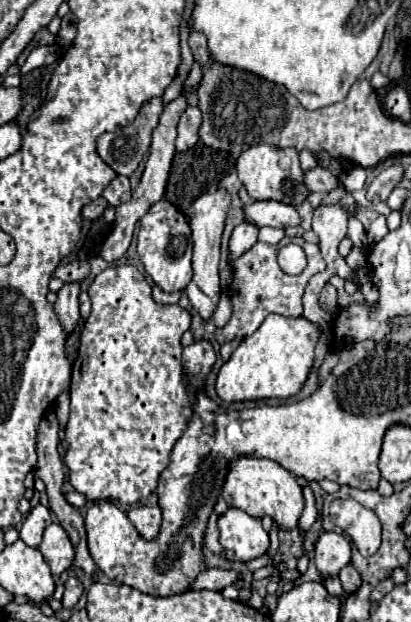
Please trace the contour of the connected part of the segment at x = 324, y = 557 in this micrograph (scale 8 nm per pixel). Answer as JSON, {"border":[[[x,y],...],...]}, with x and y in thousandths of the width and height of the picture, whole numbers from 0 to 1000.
{"border":[[[783,857],[774,873],[769,873],[769,912],[774,912],[774,921],[783,924],[783,931],[822,928],[827,915],[842,912],[847,905],[852,905],[852,873],[837,867],[837,860],[827,860],[827,857]]]}

